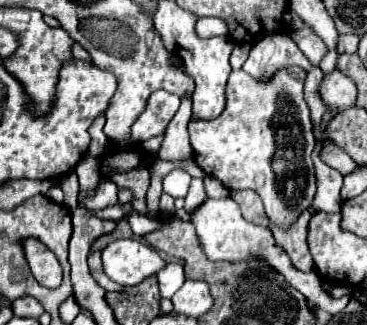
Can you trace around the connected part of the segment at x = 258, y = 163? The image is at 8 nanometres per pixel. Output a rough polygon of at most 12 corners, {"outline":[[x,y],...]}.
{"outline":[[232,70],[196,163],[288,227],[316,193],[304,71]]}

